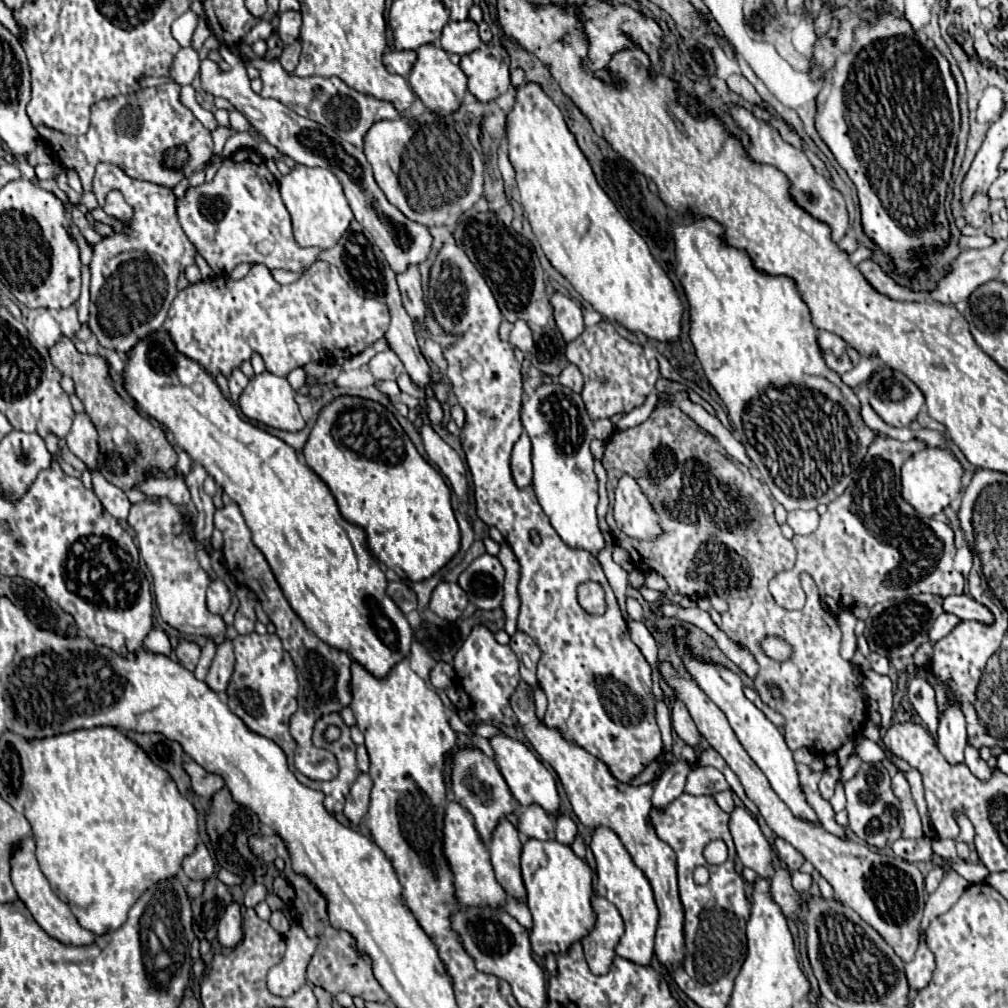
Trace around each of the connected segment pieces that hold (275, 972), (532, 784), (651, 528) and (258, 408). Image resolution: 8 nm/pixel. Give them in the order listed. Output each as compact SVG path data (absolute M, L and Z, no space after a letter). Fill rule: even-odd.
M293 925L289 929L285 941L285 957L267 975L269 991L277 997L291 997L305 985L305 969L311 955L315 953L315 941L309 939L299 925Z
M495 735L489 741L491 741L491 747L495 751L495 763L503 775L505 783L509 785L513 797L523 807L527 807L527 803L539 803L547 813L557 813L559 811L559 795L557 795L555 779L545 769L545 765L519 739L513 739L507 735Z
M629 475L621 477L617 485L615 521L621 531L635 539L653 541L663 533L661 519L653 509L653 503Z
M265 371L261 375L255 375L249 381L245 391L241 393L239 407L241 407L245 417L249 417L253 421L261 421L267 427L275 427L275 429L281 429L281 431L291 431L291 433L297 433L301 429L305 429L305 421L299 413L297 403L295 403L295 391L291 389L291 385L287 383L285 377L277 377L269 371Z

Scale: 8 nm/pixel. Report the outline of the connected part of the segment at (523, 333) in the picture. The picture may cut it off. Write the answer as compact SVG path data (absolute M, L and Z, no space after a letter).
M515 321L515 327L509 335L509 343L515 345L521 351L531 351L533 347L533 337L531 337L531 329L527 327L527 323L523 321Z

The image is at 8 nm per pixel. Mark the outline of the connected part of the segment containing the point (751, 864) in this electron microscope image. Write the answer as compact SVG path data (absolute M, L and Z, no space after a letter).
M737 807L731 813L731 835L737 847L739 861L745 867L753 869L759 877L771 881L775 875L771 845L763 835L757 819L751 817L747 809Z

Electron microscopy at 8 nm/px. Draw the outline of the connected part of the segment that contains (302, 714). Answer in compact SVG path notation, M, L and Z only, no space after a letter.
M235 503L215 509L215 529L219 529L223 533L223 557L227 561L229 573L237 579L239 585L247 587L249 591L253 591L257 595L257 599L261 601L271 623L277 627L277 635L283 641L285 651L289 651L289 655L295 661L301 687L299 687L299 697L297 697L299 709L289 721L289 731L291 731L291 727L295 727L301 733L301 739L307 737L307 733L313 735L313 727L321 719L321 715L341 713L345 707L351 705L351 659L347 653L337 651L337 649L329 647L327 643L323 643L315 633L311 633L303 625L303 621L291 609L279 583L275 581L275 577L269 569L267 559L253 545L251 531Z

